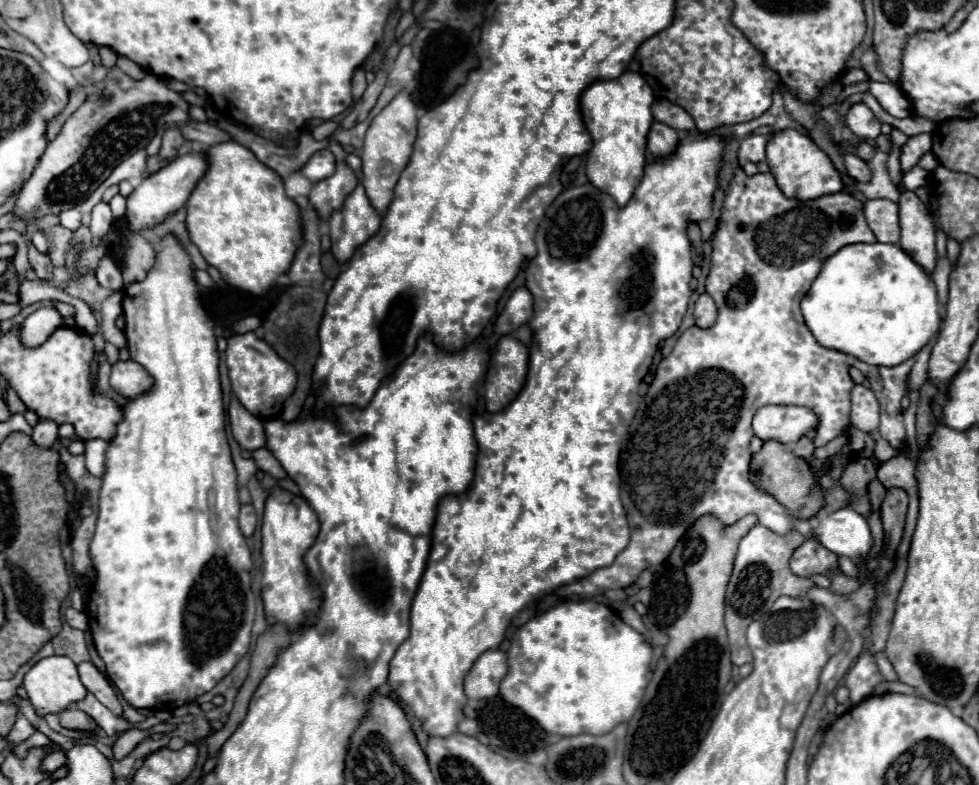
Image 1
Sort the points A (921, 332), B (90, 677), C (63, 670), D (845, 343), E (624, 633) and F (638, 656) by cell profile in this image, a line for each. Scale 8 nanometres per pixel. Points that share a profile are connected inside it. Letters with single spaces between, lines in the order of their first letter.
A D
B
C
E F

